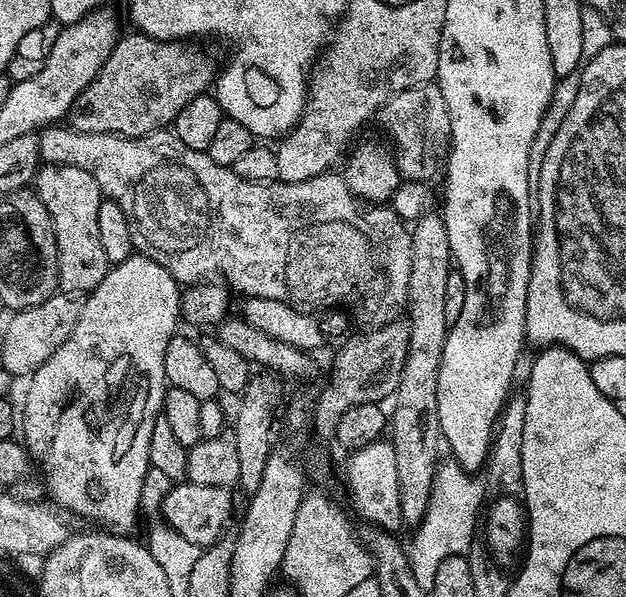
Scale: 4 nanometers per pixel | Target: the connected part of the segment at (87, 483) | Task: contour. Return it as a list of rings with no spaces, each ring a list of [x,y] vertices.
[[[133,254],[120,264],[113,264],[109,267],[106,278],[98,282],[98,286],[93,292],[87,293],[83,297],[78,314],[78,323],[74,330],[70,330],[70,338],[38,366],[36,372],[31,373],[27,381],[28,393],[24,396],[24,416],[22,412],[22,428],[24,424],[23,443],[26,445],[33,461],[44,471],[44,484],[48,487],[51,503],[59,506],[65,513],[73,517],[81,516],[84,520],[93,520],[93,525],[103,526],[117,534],[128,534],[136,524],[136,515],[142,511],[140,495],[144,489],[144,479],[150,467],[148,463],[148,451],[150,450],[150,434],[154,428],[157,416],[161,415],[164,406],[164,393],[166,391],[166,381],[164,371],[166,370],[166,346],[172,341],[172,337],[177,335],[176,323],[181,323],[180,298],[182,295],[181,285],[173,276],[158,262],[148,260],[146,257]]]

